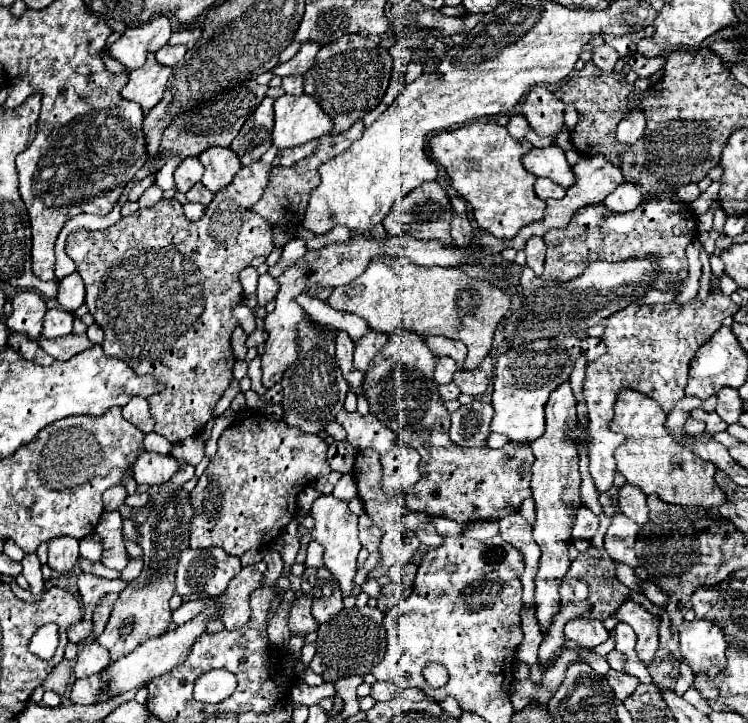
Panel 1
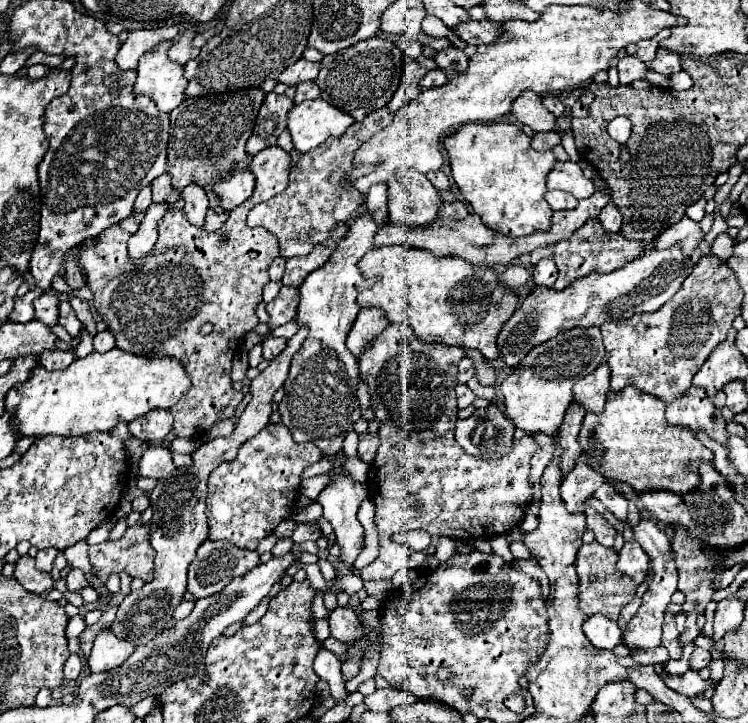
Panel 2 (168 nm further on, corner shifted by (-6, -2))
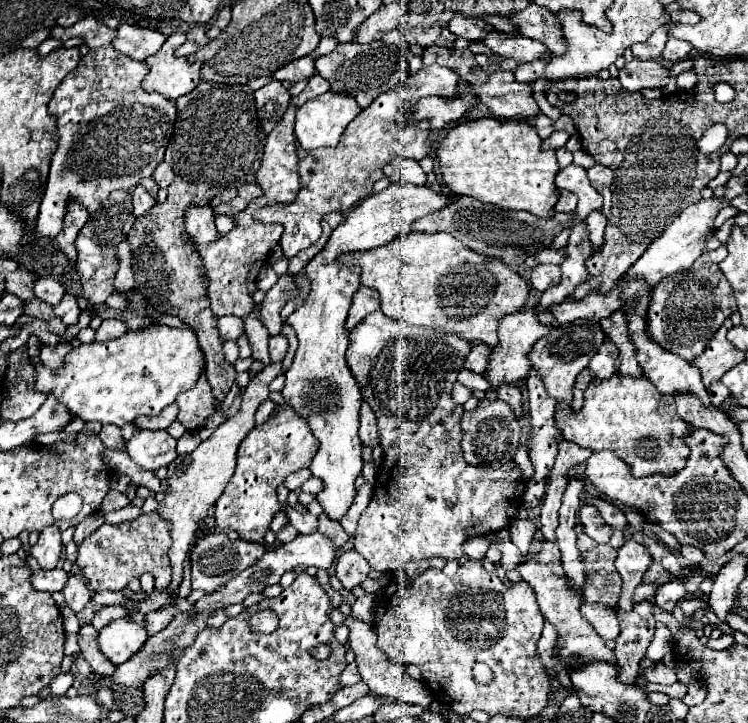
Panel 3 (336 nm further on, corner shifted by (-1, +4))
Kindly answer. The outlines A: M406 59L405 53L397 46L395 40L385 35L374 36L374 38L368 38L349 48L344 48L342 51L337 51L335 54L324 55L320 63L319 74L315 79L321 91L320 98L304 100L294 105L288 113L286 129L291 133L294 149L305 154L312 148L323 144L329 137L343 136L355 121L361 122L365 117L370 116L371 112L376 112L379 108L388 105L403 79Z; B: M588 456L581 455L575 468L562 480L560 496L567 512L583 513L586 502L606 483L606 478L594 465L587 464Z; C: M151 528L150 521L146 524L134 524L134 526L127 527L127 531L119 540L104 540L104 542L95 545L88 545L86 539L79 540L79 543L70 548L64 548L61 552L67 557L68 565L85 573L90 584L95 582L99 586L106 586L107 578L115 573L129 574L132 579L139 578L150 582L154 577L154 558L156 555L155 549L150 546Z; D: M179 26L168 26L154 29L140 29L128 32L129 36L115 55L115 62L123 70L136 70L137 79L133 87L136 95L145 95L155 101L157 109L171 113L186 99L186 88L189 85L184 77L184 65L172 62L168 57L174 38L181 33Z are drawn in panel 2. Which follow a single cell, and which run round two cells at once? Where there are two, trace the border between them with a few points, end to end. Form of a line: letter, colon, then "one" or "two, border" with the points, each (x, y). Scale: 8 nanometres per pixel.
A: two, border (320, 98), (337, 106), (356, 120)
B: one
C: two, border (89, 545), (87, 557), (95, 581)
D: two, border (172, 42), (170, 40), (163, 40), (147, 50), (137, 60), (136, 69)

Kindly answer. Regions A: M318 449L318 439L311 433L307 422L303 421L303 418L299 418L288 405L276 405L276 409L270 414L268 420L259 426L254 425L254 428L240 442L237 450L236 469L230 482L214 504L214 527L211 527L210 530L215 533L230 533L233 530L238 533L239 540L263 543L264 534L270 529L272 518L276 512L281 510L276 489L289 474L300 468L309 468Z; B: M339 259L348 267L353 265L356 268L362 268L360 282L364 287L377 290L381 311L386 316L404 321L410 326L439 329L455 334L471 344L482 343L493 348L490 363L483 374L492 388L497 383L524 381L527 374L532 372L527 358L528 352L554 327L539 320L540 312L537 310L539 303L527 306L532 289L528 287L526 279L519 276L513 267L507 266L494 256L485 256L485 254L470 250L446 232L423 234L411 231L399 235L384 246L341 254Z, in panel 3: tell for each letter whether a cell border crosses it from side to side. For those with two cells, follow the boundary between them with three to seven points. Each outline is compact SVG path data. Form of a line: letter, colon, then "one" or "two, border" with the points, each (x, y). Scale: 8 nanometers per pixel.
A: one
B: two, border (526, 305), (513, 313), (508, 313), (498, 322), (498, 340), (493, 349)

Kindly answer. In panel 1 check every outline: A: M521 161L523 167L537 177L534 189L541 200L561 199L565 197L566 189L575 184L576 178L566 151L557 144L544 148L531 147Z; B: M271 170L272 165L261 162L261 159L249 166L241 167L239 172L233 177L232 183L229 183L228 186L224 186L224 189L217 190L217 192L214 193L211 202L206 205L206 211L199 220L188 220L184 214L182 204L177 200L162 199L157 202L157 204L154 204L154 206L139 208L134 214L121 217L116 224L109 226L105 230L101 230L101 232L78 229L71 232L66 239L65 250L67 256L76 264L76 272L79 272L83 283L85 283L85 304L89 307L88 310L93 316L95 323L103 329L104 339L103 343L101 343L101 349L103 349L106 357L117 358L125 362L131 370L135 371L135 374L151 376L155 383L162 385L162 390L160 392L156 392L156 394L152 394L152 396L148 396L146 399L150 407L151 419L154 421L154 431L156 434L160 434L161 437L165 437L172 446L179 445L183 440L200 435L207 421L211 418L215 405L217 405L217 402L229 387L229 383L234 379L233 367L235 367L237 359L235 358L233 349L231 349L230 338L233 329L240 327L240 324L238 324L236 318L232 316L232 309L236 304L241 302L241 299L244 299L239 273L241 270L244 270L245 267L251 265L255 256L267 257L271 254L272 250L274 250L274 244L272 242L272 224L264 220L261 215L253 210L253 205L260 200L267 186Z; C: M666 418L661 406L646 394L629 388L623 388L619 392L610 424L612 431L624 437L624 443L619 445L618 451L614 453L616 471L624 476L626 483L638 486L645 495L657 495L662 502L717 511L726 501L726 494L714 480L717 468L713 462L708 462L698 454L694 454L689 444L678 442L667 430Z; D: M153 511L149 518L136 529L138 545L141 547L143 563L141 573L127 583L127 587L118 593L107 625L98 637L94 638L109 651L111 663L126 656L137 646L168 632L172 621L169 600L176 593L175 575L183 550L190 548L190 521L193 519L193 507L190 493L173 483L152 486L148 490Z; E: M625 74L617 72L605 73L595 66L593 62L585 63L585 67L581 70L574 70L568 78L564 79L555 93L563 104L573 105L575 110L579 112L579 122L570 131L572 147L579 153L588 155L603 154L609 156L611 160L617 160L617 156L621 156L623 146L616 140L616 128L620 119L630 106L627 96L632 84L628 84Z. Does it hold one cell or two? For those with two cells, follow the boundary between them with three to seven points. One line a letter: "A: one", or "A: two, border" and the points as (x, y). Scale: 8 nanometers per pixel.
A: two, border (537, 177), (547, 177), (562, 185), (565, 189)
B: one
C: one
D: one
E: one

